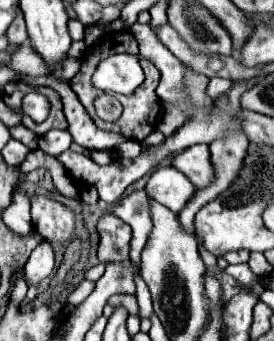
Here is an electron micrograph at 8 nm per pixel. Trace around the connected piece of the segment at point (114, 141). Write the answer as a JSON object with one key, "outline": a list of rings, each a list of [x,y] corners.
{"outline":[[[22,76],[20,80],[32,82],[32,84],[42,84],[42,86],[52,86],[62,96],[62,102],[68,104],[68,110],[64,110],[68,124],[70,124],[68,132],[72,134],[76,144],[80,144],[84,148],[96,148],[96,150],[116,150],[122,142],[126,142],[126,138],[122,134],[110,134],[110,132],[104,132],[94,126],[94,122],[88,118],[88,112],[76,98],[76,94],[68,82],[56,80],[52,76],[40,76],[40,78]]]}

